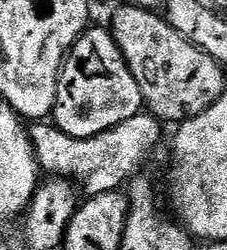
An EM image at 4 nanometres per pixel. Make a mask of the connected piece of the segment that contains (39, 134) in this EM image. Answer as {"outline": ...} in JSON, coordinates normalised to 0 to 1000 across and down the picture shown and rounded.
{"outline":[[[626,448],[410,552],[317,552],[242,496],[145,496],[123,508],[123,528],[185,684],[203,700],[264,704],[286,720],[348,712],[374,740],[370,772],[405,784],[493,760],[529,764],[590,708],[586,676],[634,656],[674,580],[705,560],[709,516],[718,504],[696,476],[652,448]]]}

